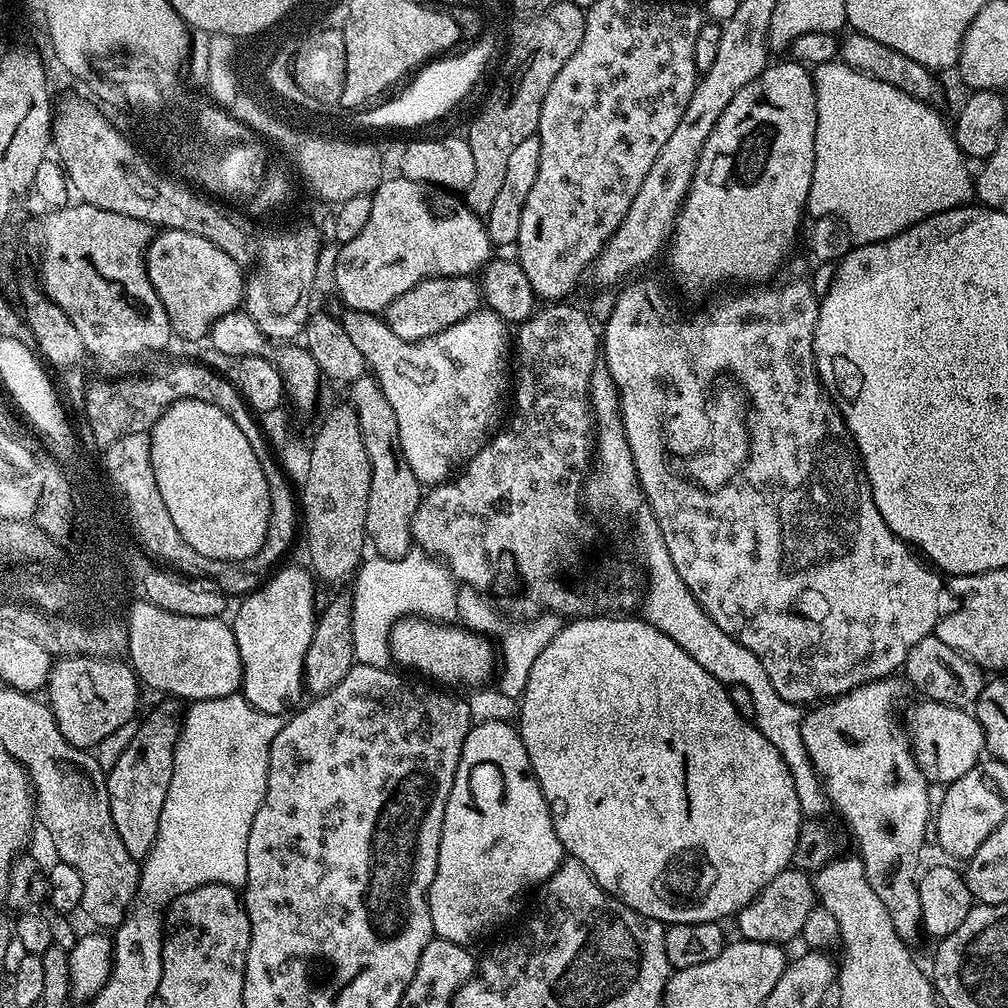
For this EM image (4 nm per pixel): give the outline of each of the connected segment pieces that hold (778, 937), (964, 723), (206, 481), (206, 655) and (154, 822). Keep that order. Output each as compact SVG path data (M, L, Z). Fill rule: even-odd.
M789 866L783 868L761 892L738 914L739 935L746 940L767 944L787 945L787 940L797 939L802 926L806 926L806 914L817 903L814 880L807 871Z
M921 699L919 703L908 712L906 740L910 745L912 757L925 780L933 785L950 785L962 778L966 770L979 764L985 755L984 735L980 723L971 711L963 708L951 708L949 704L939 704L937 700Z
M179 400L168 407L153 425L150 431L150 441L149 461L152 463L158 494L161 496L161 501L165 503L166 510L180 537L190 546L194 546L198 554L206 554L206 558L211 560L245 560L256 554L264 544L268 529L270 494L268 493L268 480L264 477L264 471L258 458L254 458L254 450L250 450L250 442L246 442L246 434L242 434L242 430L238 430L238 426L234 426L234 422L222 410L218 410L218 406L201 400Z
M147 602L139 603L133 603L127 613L126 656L132 671L145 685L181 696L184 702L234 696L241 691L244 667L231 623L214 616L179 616Z
M160 704L156 712L152 712L143 721L139 721L134 738L126 750L118 758L114 767L107 769L108 777L108 801L110 810L114 818L114 826L118 830L118 838L122 838L122 846L132 856L133 861L143 861L149 850L154 846L156 835L158 834L158 822L162 814L162 802L166 802L166 790L170 790L170 778L172 777L172 767L174 766L174 750L180 737L181 725L172 715L176 708L172 704Z

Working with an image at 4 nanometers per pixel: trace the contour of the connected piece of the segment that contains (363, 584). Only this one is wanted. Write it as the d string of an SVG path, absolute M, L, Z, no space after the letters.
M424 550L407 552L401 560L381 560L379 558L365 559L355 573L356 585L350 588L352 598L352 621L354 622L354 654L355 663L388 668L390 653L388 650L388 635L393 624L404 617L417 614L437 622L452 622L456 615L457 581L451 572L435 555Z

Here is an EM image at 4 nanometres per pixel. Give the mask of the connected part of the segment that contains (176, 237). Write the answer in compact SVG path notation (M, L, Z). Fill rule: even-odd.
M161 231L149 245L146 263L148 277L158 298L162 298L170 326L179 339L205 339L212 324L237 311L246 295L246 276L240 273L238 260L198 234Z

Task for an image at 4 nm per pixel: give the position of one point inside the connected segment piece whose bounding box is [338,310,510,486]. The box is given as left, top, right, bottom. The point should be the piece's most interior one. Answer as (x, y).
(445, 390)

